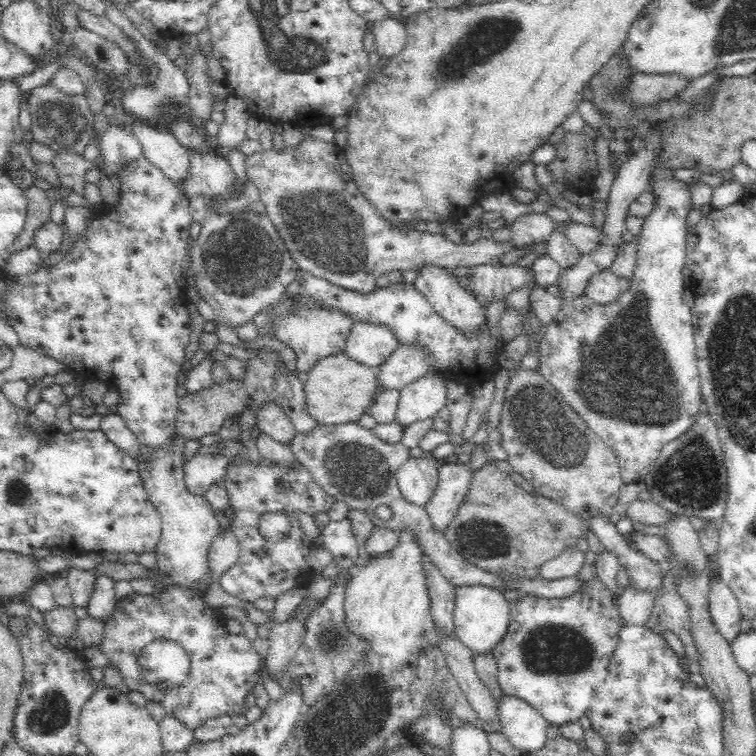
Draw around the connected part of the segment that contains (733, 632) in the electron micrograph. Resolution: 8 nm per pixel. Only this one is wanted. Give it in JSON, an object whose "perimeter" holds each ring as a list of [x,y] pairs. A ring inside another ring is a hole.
{"perimeter":[[[720,580],[712,584],[710,590],[710,613],[720,634],[728,642],[734,642],[742,634],[742,609],[734,593]]]}

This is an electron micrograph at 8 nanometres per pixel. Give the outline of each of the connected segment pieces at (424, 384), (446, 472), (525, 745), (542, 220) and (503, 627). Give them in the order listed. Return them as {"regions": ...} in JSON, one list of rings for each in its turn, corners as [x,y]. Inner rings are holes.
{"regions":[[[[434,371],[412,379],[400,392],[396,420],[405,426],[436,415],[448,400],[446,381]]],[[[442,464],[434,496],[425,506],[432,529],[444,533],[454,518],[471,480],[469,464]]],[[[504,696],[498,710],[501,732],[524,754],[545,745],[549,724],[533,706],[518,698]]],[[[530,211],[520,213],[510,228],[514,246],[524,248],[536,243],[545,243],[554,232],[556,222],[545,212]]],[[[460,586],[456,587],[456,598],[455,598],[455,607],[453,610],[453,628],[455,633],[457,634],[457,637],[468,647],[472,652],[475,654],[475,656],[490,656],[492,654],[494,648],[499,644],[499,642],[502,642],[504,640],[504,636],[506,636],[506,633],[508,632],[508,626],[509,626],[509,601],[504,598],[503,592],[496,590],[494,588],[488,588],[486,586]]]]}

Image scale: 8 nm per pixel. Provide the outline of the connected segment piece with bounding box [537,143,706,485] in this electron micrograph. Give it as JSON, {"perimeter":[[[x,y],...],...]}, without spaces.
{"perimeter":[[[658,143],[657,147],[651,150],[651,166],[647,180],[648,190],[646,192],[650,193],[650,197],[652,197],[652,206],[642,217],[642,226],[640,226],[640,232],[637,234],[636,248],[639,257],[631,278],[630,288],[626,292],[622,292],[616,302],[608,305],[595,303],[586,294],[572,299],[563,299],[558,312],[548,322],[546,334],[542,338],[540,350],[537,353],[537,369],[539,373],[544,375],[548,382],[560,390],[568,405],[584,420],[584,423],[589,428],[592,428],[613,449],[624,485],[640,482],[653,469],[655,461],[659,458],[664,446],[687,434],[698,424],[699,419],[706,414],[704,412],[703,391],[698,370],[692,309],[684,301],[684,287],[688,284],[684,282],[684,274],[682,274],[682,270],[684,270],[687,262],[688,214],[693,209],[692,194],[690,192],[691,185],[686,184],[682,178],[678,178],[676,176],[676,168],[670,166],[668,162],[662,162],[662,156],[664,156],[664,150],[662,150],[661,143]]]}

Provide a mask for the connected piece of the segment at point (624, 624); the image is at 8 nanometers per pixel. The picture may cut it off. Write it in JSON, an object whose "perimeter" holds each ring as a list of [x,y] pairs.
{"perimeter":[[[631,586],[617,593],[615,603],[621,628],[646,626],[655,598],[649,592],[638,592]]]}

